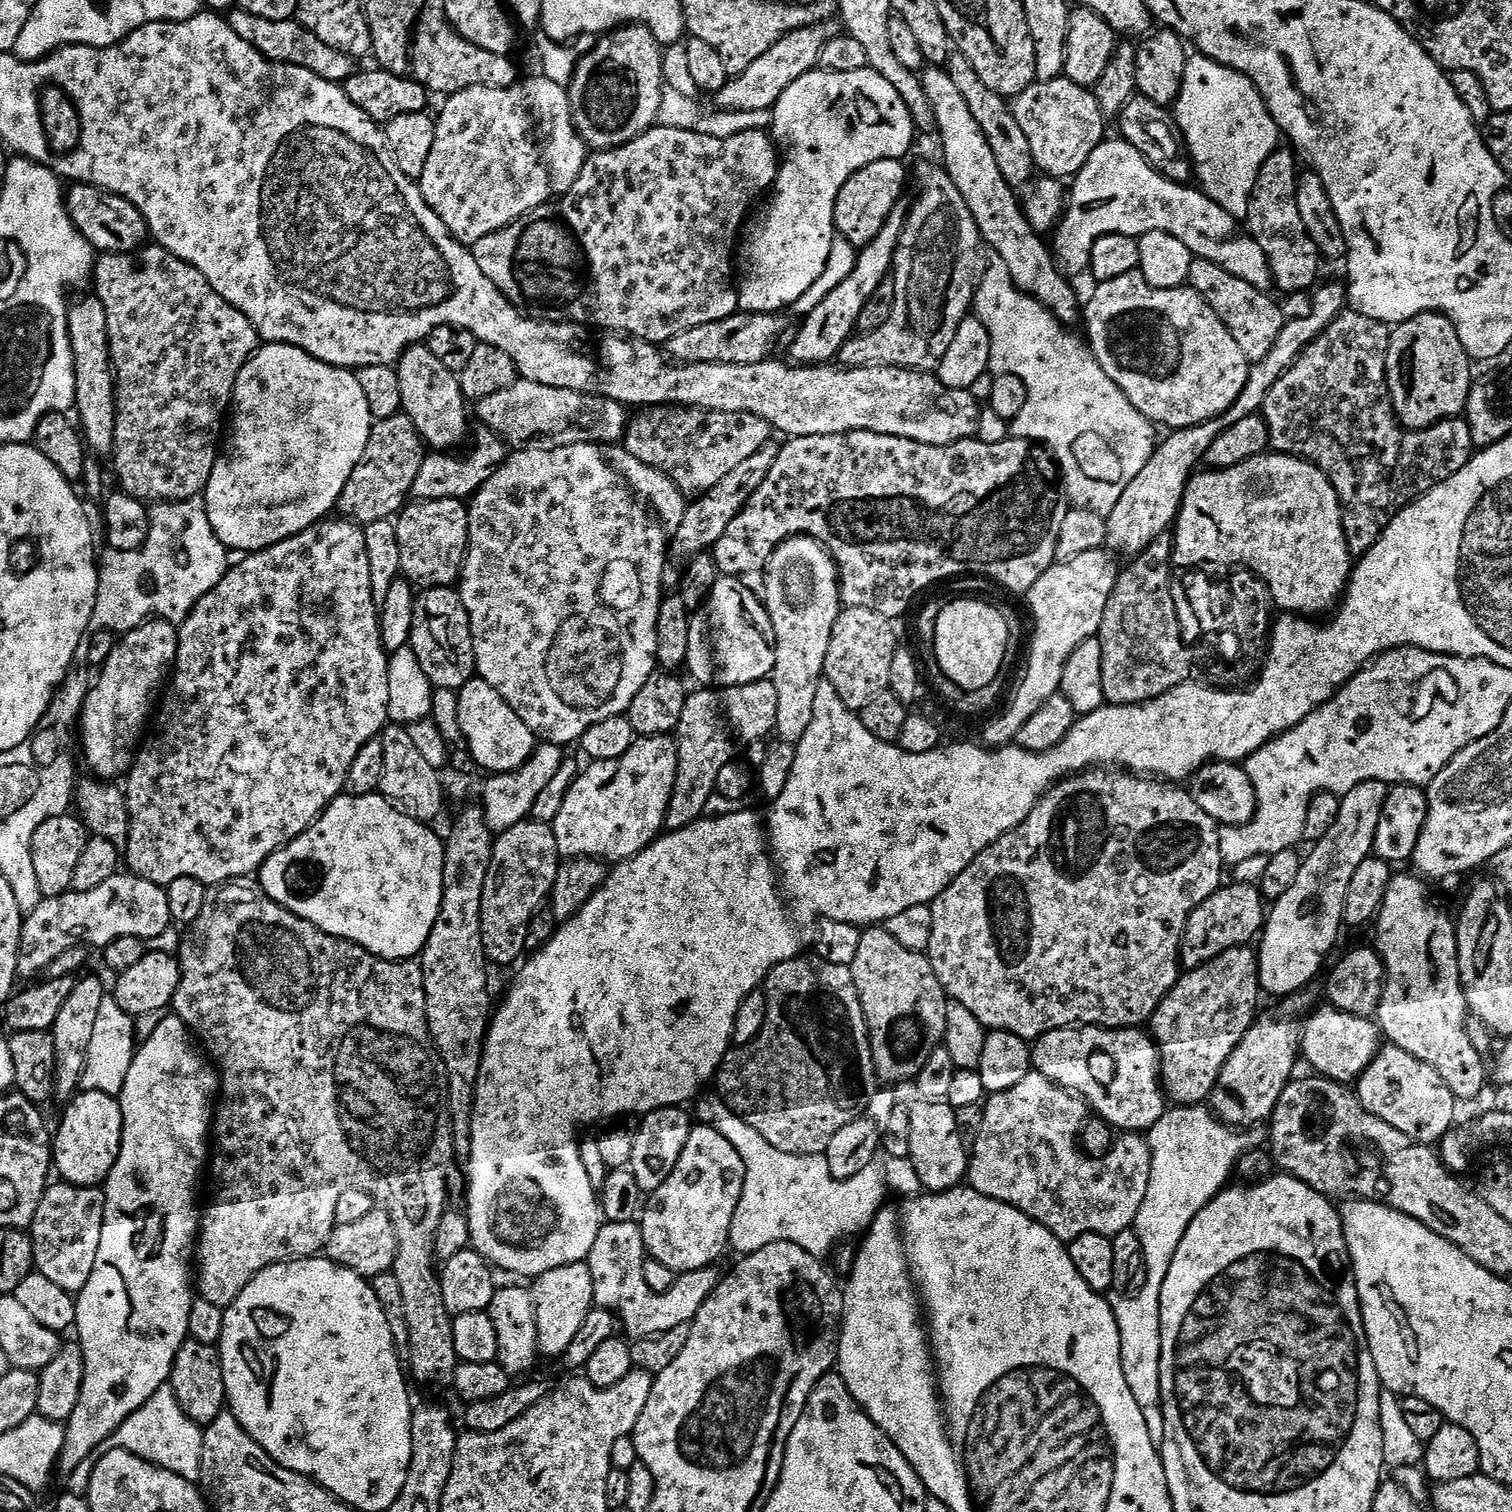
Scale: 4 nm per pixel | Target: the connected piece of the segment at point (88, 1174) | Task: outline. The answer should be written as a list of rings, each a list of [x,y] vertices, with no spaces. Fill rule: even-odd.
[[[102,1092],[79,1093],[80,1097],[68,1108],[60,1129],[54,1132],[54,1168],[61,1172],[63,1179],[78,1187],[94,1188],[103,1185],[108,1175],[112,1173],[117,1160],[121,1156],[124,1143],[124,1112],[120,1108],[120,1101],[115,1096],[108,1096]]]

